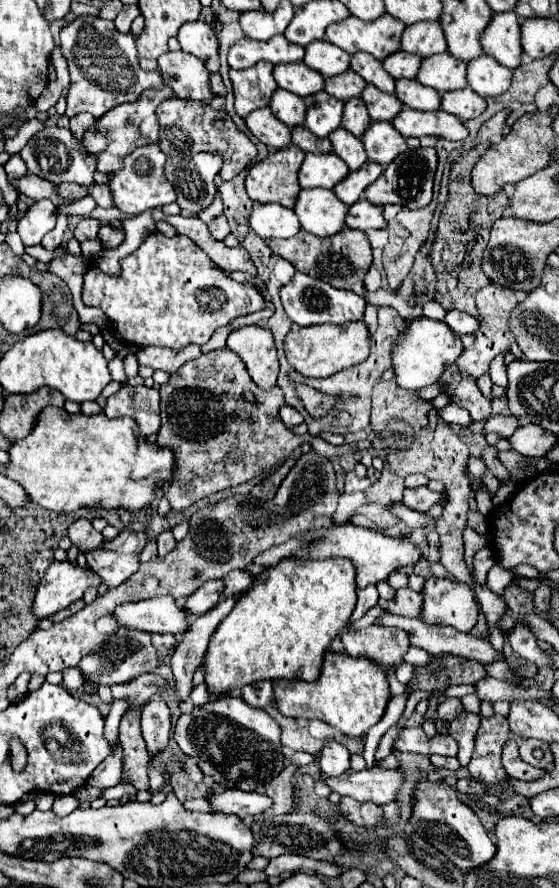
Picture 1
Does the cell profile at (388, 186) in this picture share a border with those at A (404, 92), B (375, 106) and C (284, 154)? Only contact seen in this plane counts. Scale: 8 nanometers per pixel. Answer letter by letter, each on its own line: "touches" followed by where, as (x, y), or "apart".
A: apart
B: apart
C: apart

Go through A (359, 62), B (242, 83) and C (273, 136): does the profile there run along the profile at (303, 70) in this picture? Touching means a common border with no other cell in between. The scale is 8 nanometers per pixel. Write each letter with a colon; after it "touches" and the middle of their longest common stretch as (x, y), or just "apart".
A: apart
B: touches (273, 77)
C: apart

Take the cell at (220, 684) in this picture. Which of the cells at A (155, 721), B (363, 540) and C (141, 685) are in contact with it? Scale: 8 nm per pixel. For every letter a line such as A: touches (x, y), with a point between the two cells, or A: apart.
A: apart
B: touches (334, 557)
C: apart

